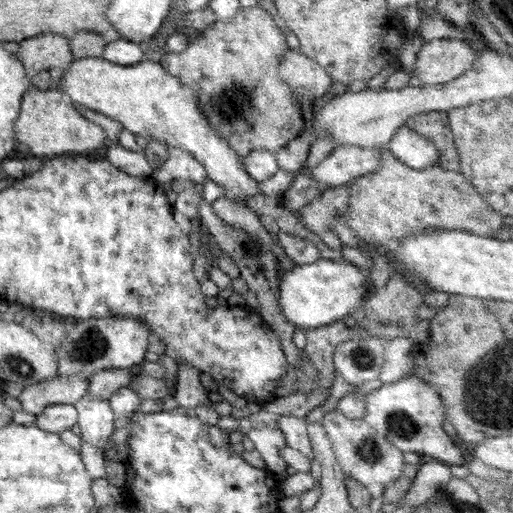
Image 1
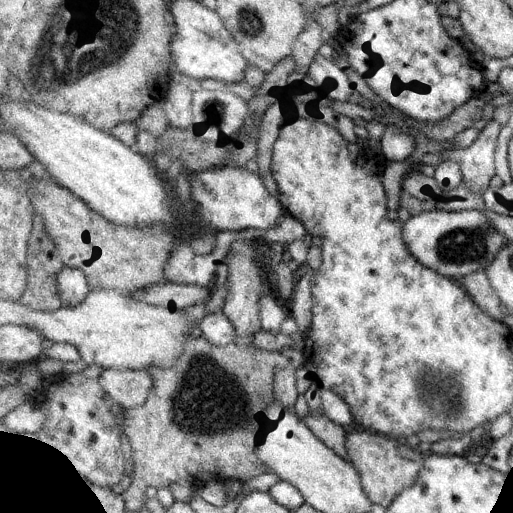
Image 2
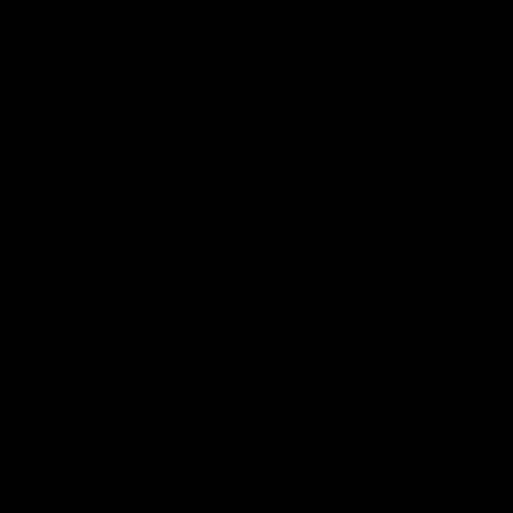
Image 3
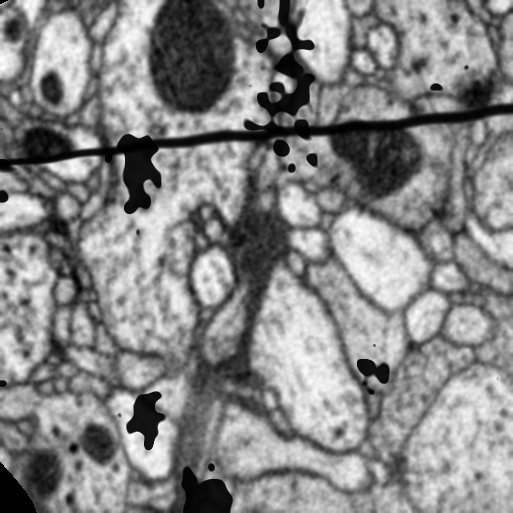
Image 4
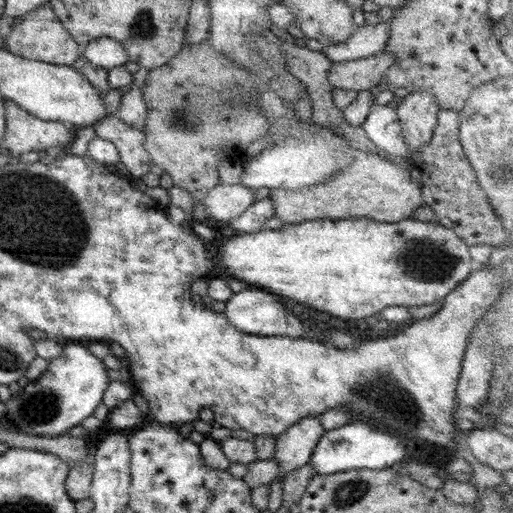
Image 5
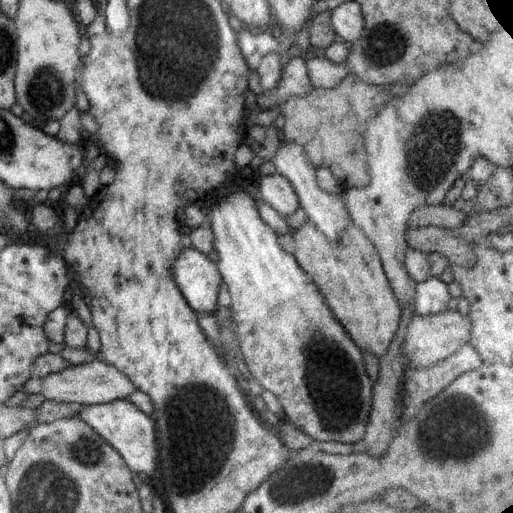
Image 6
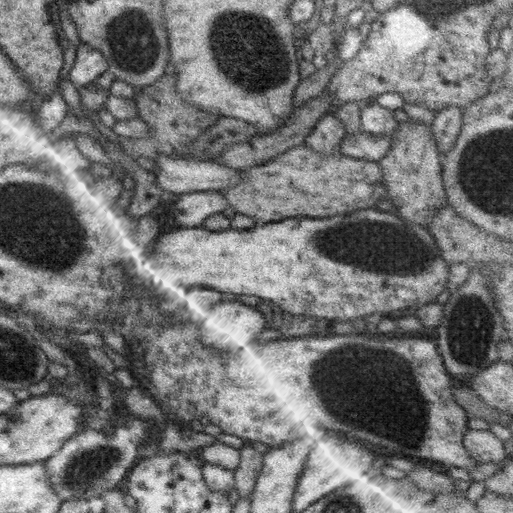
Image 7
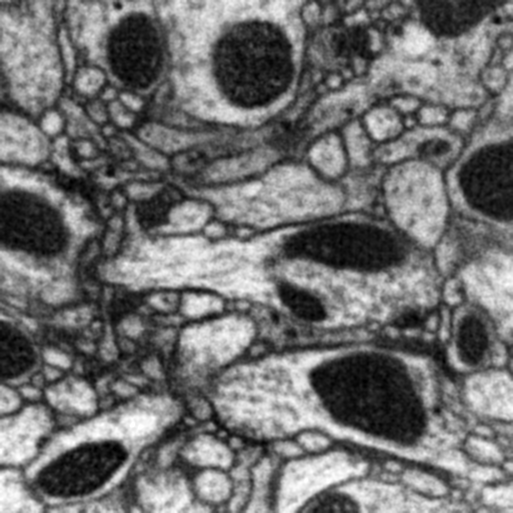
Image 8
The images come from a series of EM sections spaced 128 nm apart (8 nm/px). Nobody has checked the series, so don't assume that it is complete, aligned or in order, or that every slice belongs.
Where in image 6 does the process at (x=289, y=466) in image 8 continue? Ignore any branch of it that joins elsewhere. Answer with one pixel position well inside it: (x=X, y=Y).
(x=131, y=433)

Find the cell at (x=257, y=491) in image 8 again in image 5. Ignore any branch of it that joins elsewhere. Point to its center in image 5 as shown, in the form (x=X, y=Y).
(x=294, y=448)

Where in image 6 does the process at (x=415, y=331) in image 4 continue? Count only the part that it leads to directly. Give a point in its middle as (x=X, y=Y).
(x=432, y=297)

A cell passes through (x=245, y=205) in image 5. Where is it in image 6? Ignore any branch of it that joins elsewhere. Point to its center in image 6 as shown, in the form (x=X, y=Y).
(x=276, y=191)

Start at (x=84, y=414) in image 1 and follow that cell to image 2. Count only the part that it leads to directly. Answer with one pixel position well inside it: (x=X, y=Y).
(x=477, y=167)

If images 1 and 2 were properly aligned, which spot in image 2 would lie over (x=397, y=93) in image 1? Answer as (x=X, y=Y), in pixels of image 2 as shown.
(x=57, y=339)

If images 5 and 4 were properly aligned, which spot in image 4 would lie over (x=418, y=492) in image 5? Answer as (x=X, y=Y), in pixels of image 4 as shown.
(x=118, y=502)

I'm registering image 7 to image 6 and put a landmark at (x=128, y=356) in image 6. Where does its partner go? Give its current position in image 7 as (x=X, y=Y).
(x=284, y=420)

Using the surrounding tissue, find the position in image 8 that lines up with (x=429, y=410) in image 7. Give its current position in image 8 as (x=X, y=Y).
(x=433, y=414)

